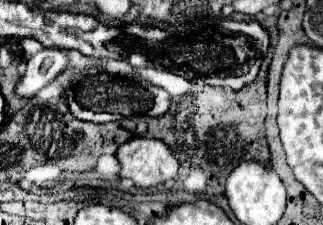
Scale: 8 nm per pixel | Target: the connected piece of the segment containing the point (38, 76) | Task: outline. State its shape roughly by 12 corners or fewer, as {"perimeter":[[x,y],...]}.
{"perimeter":[[42,49],[26,61],[18,97],[34,97],[64,69],[66,51]]}

